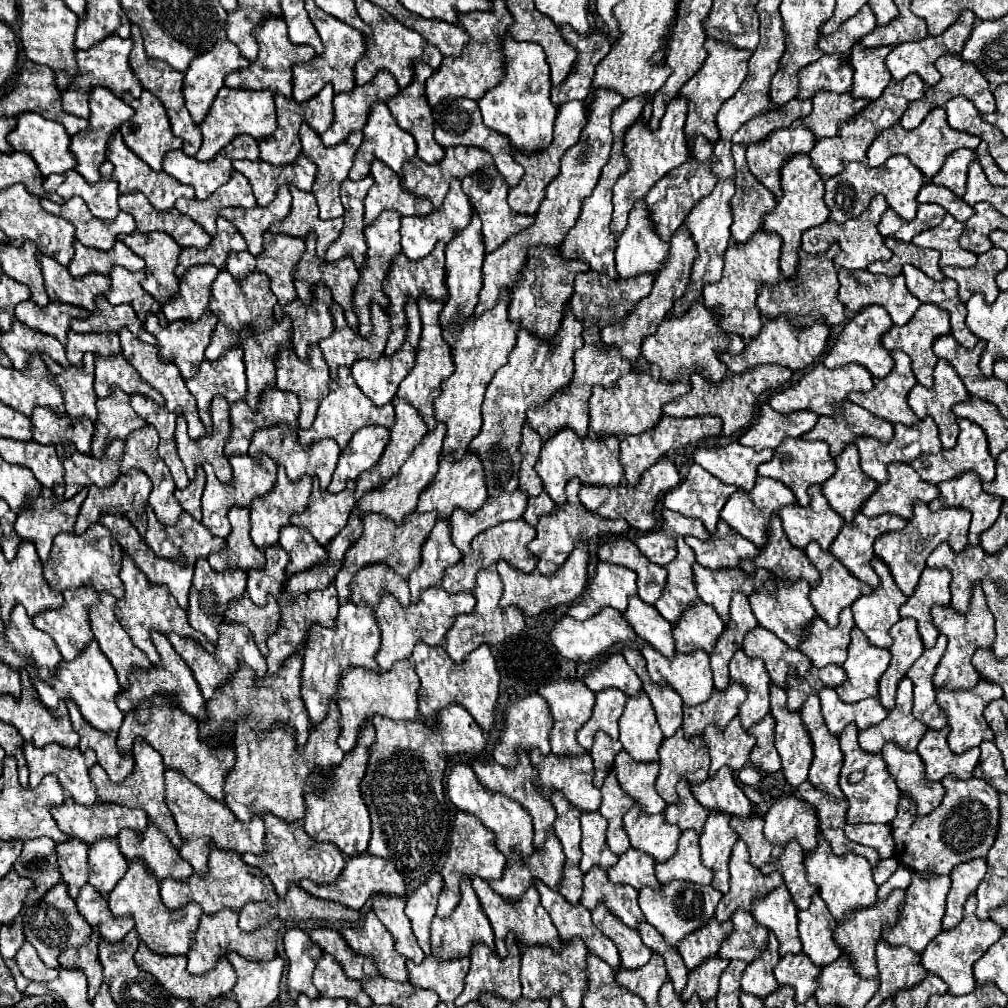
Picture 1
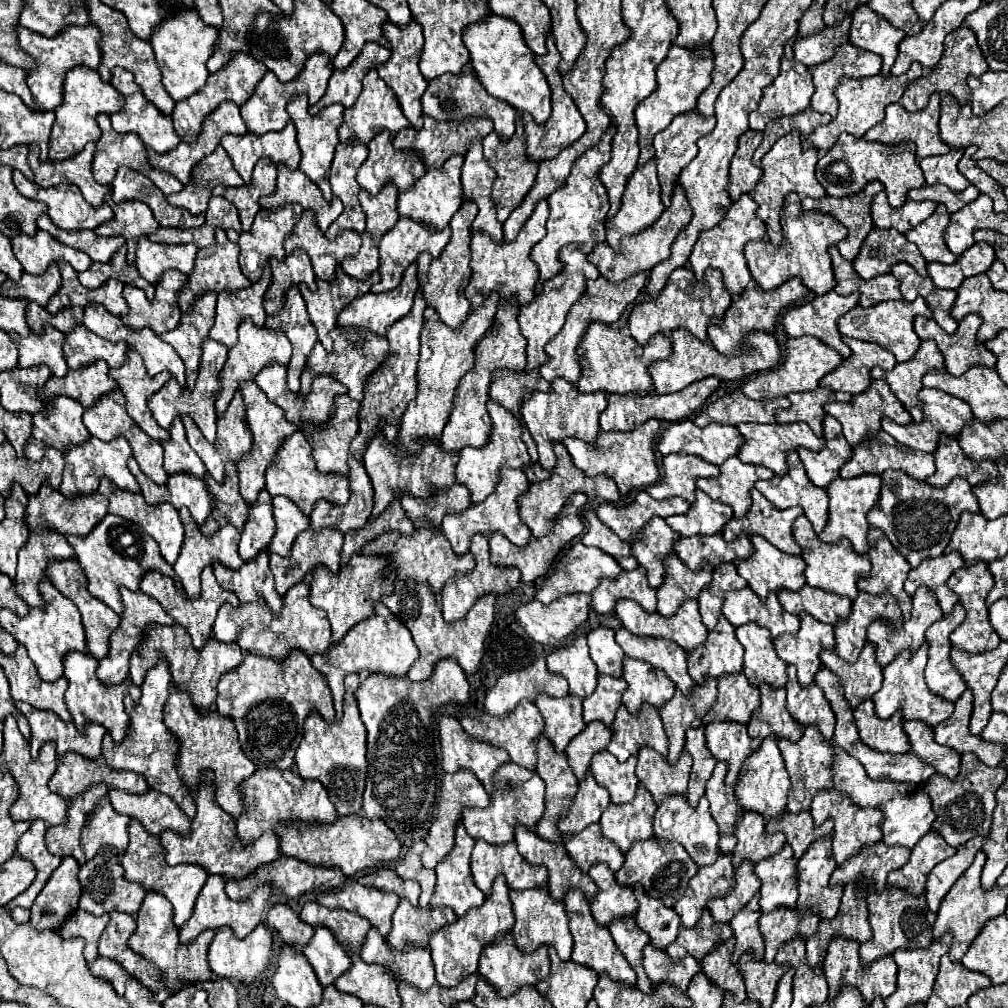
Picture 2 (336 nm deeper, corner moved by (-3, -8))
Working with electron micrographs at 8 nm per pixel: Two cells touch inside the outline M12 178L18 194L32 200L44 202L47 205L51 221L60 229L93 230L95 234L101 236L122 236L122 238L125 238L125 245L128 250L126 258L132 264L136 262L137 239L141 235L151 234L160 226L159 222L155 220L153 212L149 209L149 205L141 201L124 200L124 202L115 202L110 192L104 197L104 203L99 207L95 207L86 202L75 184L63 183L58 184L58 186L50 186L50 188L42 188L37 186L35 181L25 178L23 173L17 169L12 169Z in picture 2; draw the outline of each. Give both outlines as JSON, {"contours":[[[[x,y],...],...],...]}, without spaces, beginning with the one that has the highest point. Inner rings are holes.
{"contours":[[[[12,169],[13,185],[18,194],[22,194],[32,200],[44,202],[47,205],[49,217],[54,225],[59,226],[63,230],[93,230],[97,226],[104,224],[109,219],[113,218],[113,210],[108,204],[101,204],[99,207],[91,206],[83,198],[81,191],[75,184],[58,184],[58,186],[50,186],[50,188],[42,188],[37,186],[35,181],[30,181],[22,172],[17,169]]],[[[112,193],[106,194],[104,203],[113,210],[113,218],[93,229],[95,234],[101,236],[122,236],[127,247],[126,258],[129,263],[136,262],[135,251],[137,239],[141,235],[151,234],[159,228],[149,205],[137,200],[124,200],[115,202]]]]}

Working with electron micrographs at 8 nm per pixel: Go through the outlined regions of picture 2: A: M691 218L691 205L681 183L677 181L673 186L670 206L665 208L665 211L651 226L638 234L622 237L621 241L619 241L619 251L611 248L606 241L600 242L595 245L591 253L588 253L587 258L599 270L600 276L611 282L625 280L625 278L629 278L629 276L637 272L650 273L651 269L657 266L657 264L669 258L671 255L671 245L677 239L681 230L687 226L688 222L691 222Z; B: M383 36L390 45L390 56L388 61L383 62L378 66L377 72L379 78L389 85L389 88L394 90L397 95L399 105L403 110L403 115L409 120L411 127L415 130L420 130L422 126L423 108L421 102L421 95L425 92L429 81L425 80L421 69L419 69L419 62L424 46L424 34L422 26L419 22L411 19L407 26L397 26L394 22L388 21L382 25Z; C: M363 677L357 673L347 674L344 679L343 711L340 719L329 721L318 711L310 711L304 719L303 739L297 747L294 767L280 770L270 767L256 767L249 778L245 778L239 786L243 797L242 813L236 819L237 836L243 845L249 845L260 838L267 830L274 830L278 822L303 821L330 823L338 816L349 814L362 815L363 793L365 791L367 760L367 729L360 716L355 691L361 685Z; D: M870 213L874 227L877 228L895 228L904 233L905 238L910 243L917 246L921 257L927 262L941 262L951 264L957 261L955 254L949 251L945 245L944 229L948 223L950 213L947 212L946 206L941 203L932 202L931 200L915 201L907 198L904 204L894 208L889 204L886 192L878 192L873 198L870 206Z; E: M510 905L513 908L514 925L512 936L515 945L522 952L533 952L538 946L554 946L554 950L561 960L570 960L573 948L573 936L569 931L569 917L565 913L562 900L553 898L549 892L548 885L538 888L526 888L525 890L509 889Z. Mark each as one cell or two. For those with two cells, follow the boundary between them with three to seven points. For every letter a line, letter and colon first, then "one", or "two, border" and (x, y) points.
A: one
B: one
C: two, border (294, 767), (302, 777), (318, 779), (324, 785), (328, 797), (338, 814)
D: two, border (938, 203), (930, 214), (904, 233)
E: one

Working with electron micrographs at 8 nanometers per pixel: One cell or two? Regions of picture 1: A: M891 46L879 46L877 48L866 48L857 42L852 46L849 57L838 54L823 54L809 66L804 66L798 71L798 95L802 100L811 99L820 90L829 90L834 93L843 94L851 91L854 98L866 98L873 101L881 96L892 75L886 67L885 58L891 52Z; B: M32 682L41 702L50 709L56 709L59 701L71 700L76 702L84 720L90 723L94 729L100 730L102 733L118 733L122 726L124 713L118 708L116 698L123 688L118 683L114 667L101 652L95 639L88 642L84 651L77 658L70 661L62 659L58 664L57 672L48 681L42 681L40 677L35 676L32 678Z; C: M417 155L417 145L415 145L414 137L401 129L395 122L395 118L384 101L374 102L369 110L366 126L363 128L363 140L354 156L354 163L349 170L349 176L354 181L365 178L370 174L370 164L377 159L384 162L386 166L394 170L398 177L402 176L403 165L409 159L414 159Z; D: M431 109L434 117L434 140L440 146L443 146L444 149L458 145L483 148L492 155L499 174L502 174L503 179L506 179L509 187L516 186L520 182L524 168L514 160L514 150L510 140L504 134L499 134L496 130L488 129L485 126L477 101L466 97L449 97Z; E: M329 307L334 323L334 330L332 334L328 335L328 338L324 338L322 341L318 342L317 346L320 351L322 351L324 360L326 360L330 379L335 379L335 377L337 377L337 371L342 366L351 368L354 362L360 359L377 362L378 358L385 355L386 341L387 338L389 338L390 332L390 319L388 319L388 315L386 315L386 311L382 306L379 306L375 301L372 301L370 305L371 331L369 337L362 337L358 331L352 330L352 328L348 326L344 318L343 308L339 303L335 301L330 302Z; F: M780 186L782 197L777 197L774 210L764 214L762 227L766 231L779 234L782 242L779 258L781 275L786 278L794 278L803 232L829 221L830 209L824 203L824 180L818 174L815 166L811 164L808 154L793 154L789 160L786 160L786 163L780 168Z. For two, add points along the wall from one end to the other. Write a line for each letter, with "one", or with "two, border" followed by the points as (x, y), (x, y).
A: two, border (849, 57), (848, 62), (853, 70), (851, 90)
B: one
C: one
D: one
E: one
F: one

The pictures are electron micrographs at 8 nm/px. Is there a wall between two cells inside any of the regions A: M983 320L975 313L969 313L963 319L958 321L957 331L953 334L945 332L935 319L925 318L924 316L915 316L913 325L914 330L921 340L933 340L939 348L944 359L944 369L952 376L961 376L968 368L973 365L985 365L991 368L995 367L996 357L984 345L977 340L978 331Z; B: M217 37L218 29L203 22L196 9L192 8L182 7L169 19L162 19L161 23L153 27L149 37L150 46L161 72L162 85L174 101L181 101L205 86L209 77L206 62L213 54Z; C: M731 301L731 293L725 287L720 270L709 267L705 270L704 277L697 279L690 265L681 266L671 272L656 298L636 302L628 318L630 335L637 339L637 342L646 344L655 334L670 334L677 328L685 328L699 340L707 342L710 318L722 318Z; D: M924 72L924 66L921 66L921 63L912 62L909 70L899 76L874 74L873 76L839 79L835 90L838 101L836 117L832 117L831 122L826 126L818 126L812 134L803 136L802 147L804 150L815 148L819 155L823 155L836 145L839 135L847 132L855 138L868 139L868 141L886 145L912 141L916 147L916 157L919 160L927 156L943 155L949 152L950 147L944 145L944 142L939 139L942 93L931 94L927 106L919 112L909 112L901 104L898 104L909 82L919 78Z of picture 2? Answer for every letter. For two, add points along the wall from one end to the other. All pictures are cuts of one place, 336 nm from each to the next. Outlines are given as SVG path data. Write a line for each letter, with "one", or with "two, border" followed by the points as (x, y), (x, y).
A: one
B: one
C: one
D: two, border (897, 103), (890, 103), (884, 109), (883, 118), (863, 137)

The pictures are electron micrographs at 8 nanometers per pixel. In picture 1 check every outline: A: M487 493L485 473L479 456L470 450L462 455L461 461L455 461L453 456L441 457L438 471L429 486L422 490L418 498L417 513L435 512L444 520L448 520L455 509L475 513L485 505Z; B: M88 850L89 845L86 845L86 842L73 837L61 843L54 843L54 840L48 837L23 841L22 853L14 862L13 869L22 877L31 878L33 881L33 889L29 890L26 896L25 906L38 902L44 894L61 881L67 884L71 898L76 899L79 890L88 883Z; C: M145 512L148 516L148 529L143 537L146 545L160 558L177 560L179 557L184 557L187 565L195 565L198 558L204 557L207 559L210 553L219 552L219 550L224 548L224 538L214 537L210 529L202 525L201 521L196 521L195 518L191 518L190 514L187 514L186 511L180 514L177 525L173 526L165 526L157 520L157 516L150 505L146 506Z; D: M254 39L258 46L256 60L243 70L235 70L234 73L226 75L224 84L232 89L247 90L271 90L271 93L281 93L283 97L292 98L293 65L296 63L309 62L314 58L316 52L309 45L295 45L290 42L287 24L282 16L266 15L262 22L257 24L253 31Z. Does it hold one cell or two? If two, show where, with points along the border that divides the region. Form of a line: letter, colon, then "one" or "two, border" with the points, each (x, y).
A: one
B: two, border (56, 843), (55, 854), (61, 880)
C: one
D: one

